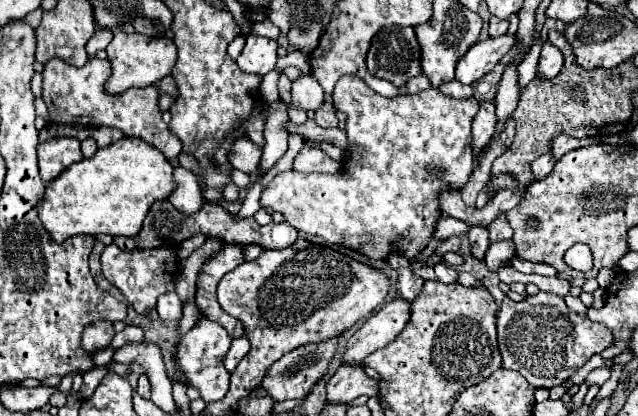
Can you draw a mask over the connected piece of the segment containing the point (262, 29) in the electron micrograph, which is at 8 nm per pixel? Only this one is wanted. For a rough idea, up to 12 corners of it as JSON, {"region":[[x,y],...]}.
{"region":[[269,18],[253,22],[249,34],[277,38],[279,30]]}

